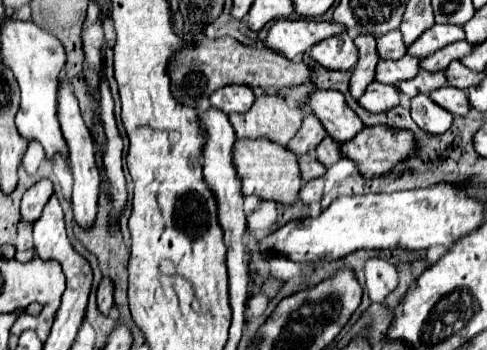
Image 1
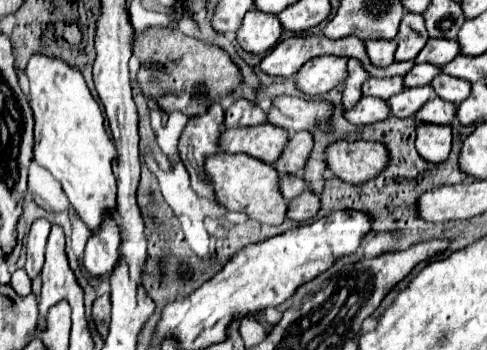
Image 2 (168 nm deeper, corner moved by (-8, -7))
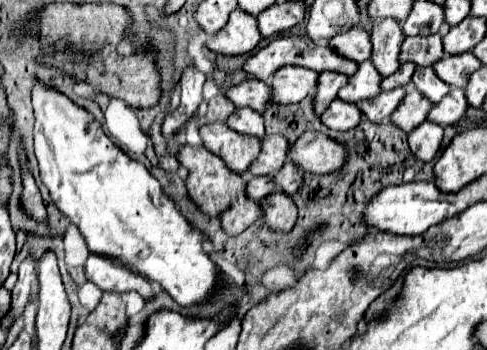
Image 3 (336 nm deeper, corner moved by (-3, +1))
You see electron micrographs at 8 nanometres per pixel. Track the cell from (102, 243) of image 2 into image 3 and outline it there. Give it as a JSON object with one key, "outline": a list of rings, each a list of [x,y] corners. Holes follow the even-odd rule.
{"outline":[[[37,82],[33,108],[41,182],[47,186],[57,210],[79,228],[91,250],[85,264],[87,280],[109,292],[135,290],[143,300],[153,300],[161,286],[183,308],[209,300],[221,274],[203,248],[207,236],[175,210],[173,200],[151,172],[115,146],[87,110],[75,106],[57,90]]]}

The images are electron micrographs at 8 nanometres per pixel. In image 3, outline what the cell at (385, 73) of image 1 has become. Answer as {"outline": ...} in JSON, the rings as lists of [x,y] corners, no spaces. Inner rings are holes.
{"outline":[[[365,60],[363,64],[359,64],[357,72],[349,78],[347,86],[339,90],[339,100],[357,104],[359,100],[367,100],[373,98],[381,92],[381,76],[375,70],[375,66],[371,64],[371,60]]]}

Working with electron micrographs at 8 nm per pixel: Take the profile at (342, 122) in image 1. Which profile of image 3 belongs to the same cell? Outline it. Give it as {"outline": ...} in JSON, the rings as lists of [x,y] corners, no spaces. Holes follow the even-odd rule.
{"outline":[[[247,78],[235,86],[231,86],[227,92],[225,92],[225,98],[231,100],[237,108],[243,108],[243,106],[249,106],[257,112],[263,112],[269,104],[269,98],[271,98],[271,88],[261,82],[261,80],[255,80],[255,78]]]}

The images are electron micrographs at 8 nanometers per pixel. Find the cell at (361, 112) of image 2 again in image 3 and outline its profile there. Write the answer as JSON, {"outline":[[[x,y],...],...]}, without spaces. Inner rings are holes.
{"outline":[[[333,100],[327,110],[321,114],[321,122],[331,128],[331,130],[337,130],[337,132],[345,132],[345,130],[351,130],[359,124],[361,120],[361,112],[355,104],[347,104],[343,100]]]}

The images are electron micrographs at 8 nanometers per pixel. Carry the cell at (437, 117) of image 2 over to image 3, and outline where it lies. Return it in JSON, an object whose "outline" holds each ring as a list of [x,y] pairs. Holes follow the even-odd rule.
{"outline":[[[407,84],[407,96],[403,98],[403,104],[395,108],[395,116],[391,116],[391,124],[395,124],[399,130],[409,134],[413,128],[417,128],[421,122],[425,122],[427,112],[431,110],[431,102],[413,88],[413,84]]]}

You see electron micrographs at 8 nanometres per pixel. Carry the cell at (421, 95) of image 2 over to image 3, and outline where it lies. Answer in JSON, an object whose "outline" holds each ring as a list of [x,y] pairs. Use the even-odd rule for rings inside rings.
{"outline":[[[395,88],[391,92],[381,92],[379,96],[371,98],[371,100],[363,100],[357,104],[357,108],[361,110],[361,114],[369,120],[369,122],[387,122],[389,116],[393,114],[393,110],[399,106],[399,102],[403,100],[405,90],[403,88]]]}

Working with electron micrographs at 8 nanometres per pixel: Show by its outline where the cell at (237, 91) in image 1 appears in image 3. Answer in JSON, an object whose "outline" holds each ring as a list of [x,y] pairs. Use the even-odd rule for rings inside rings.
{"outline":[[[237,108],[229,120],[227,126],[239,134],[245,136],[255,136],[255,138],[263,138],[265,128],[263,128],[263,118],[259,112],[251,110],[251,108]]]}

